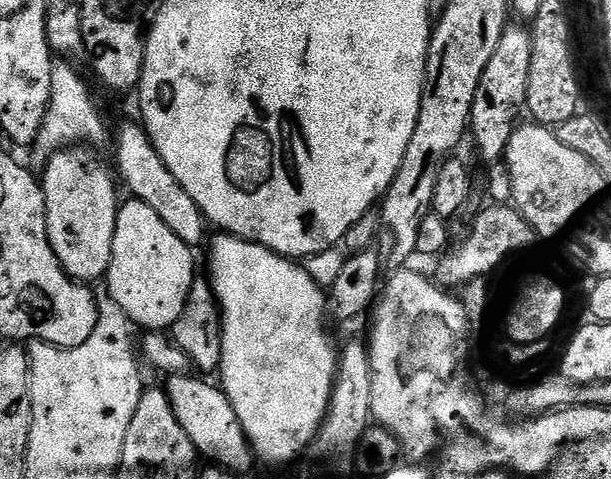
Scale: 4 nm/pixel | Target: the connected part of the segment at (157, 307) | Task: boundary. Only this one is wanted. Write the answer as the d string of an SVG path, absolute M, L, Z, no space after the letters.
M128 198L120 206L117 213L117 229L113 233L113 257L105 276L107 293L121 305L121 309L127 314L136 328L144 327L142 330L147 333L166 332L181 317L181 309L185 309L185 301L189 301L189 289L193 289L197 272L195 272L196 252L149 205L142 203L140 199Z

